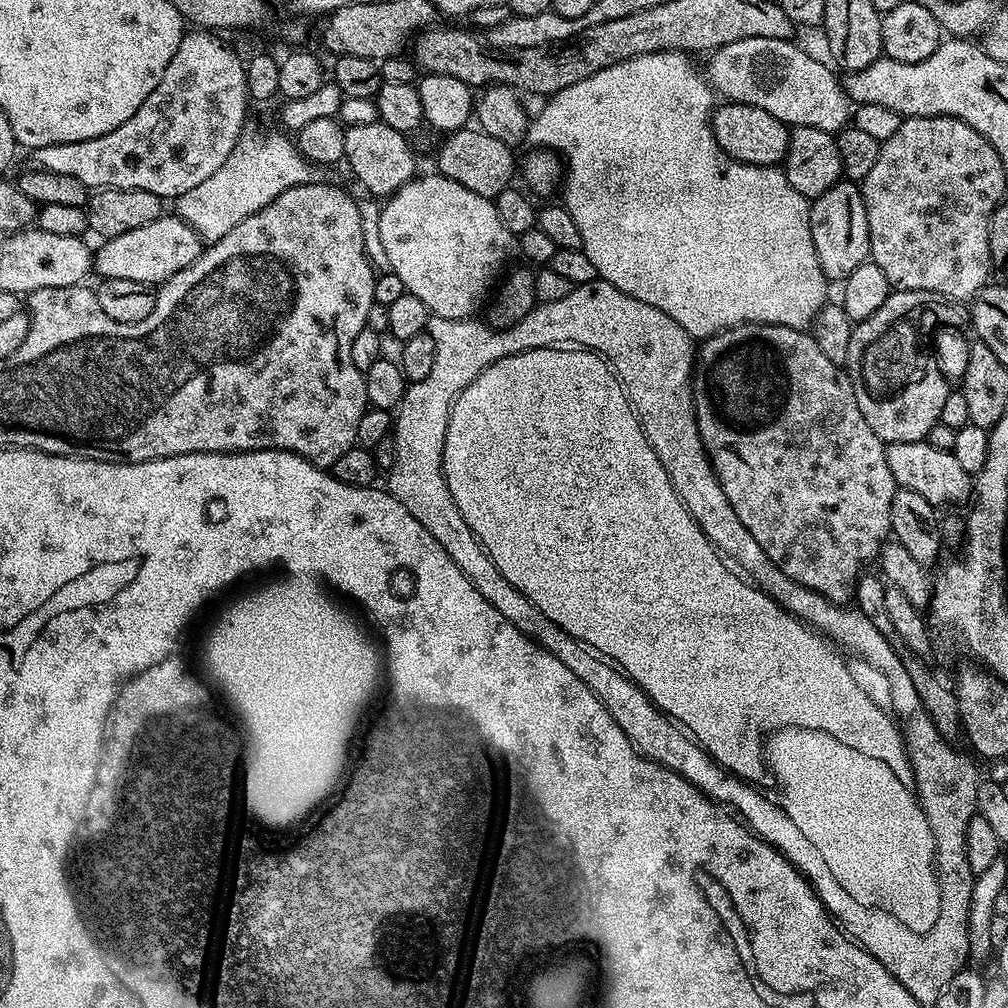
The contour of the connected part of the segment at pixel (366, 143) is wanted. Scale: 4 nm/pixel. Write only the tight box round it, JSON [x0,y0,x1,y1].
[344,120,417,198]

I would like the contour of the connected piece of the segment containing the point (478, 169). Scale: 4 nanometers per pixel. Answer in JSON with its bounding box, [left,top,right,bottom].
[435,127,518,198]

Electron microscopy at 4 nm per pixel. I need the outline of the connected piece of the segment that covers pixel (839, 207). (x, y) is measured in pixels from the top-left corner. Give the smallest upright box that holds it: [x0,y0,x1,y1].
[810,178,870,282]

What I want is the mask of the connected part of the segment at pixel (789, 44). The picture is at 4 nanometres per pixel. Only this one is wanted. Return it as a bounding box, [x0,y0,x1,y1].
[706,38,854,134]

